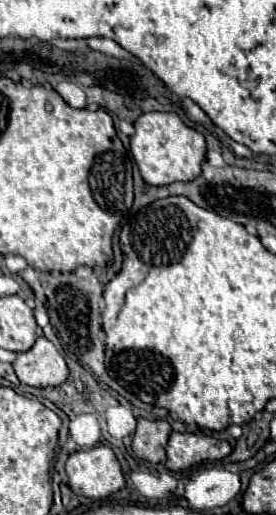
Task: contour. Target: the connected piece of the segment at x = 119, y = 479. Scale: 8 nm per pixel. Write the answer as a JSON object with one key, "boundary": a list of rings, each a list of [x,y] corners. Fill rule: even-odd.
{"boundary":[[[106,444],[70,454],[66,474],[70,478],[68,486],[86,498],[108,498],[126,484],[120,462]]]}

